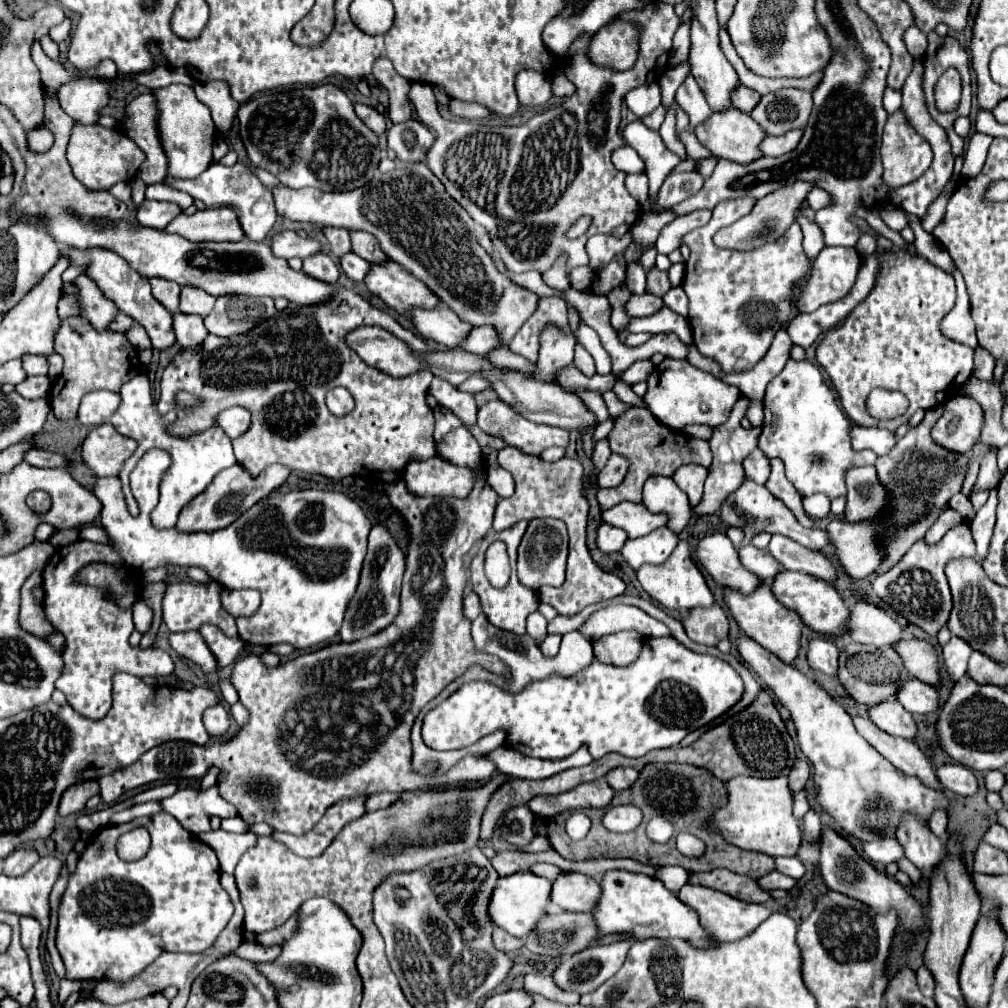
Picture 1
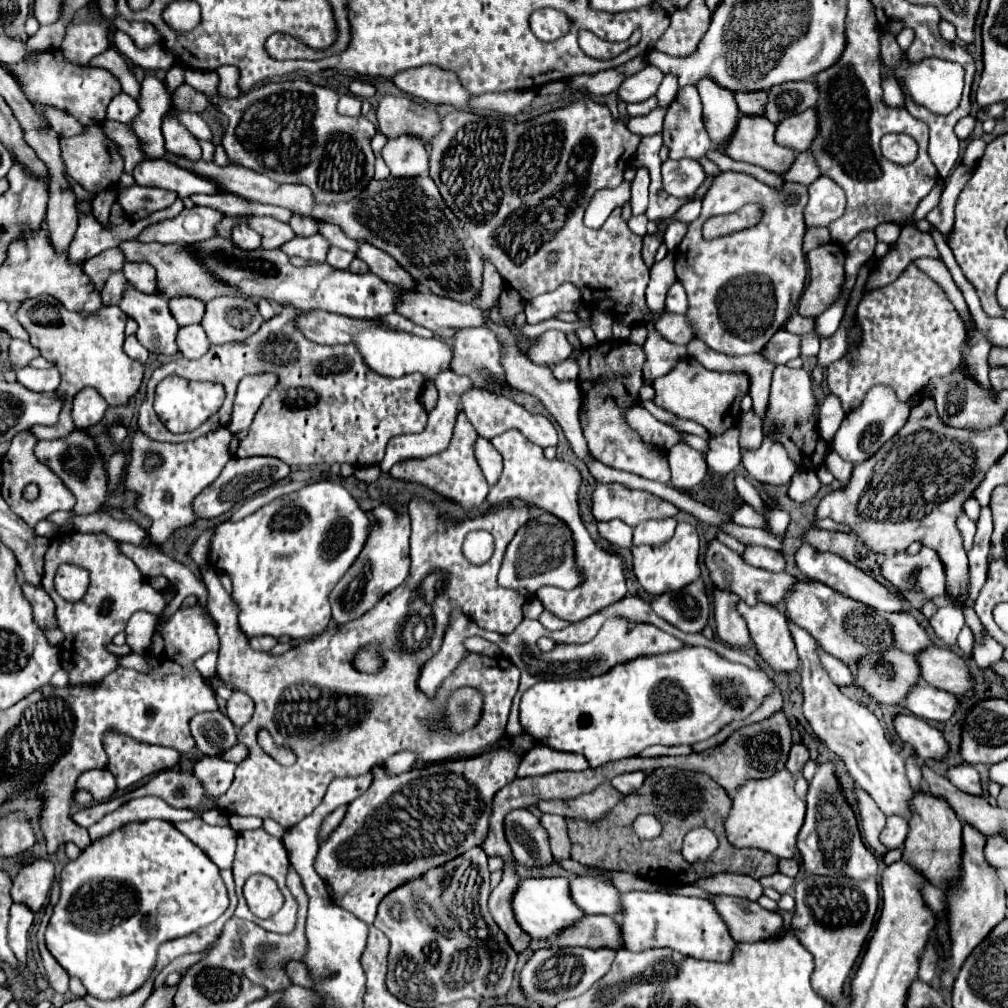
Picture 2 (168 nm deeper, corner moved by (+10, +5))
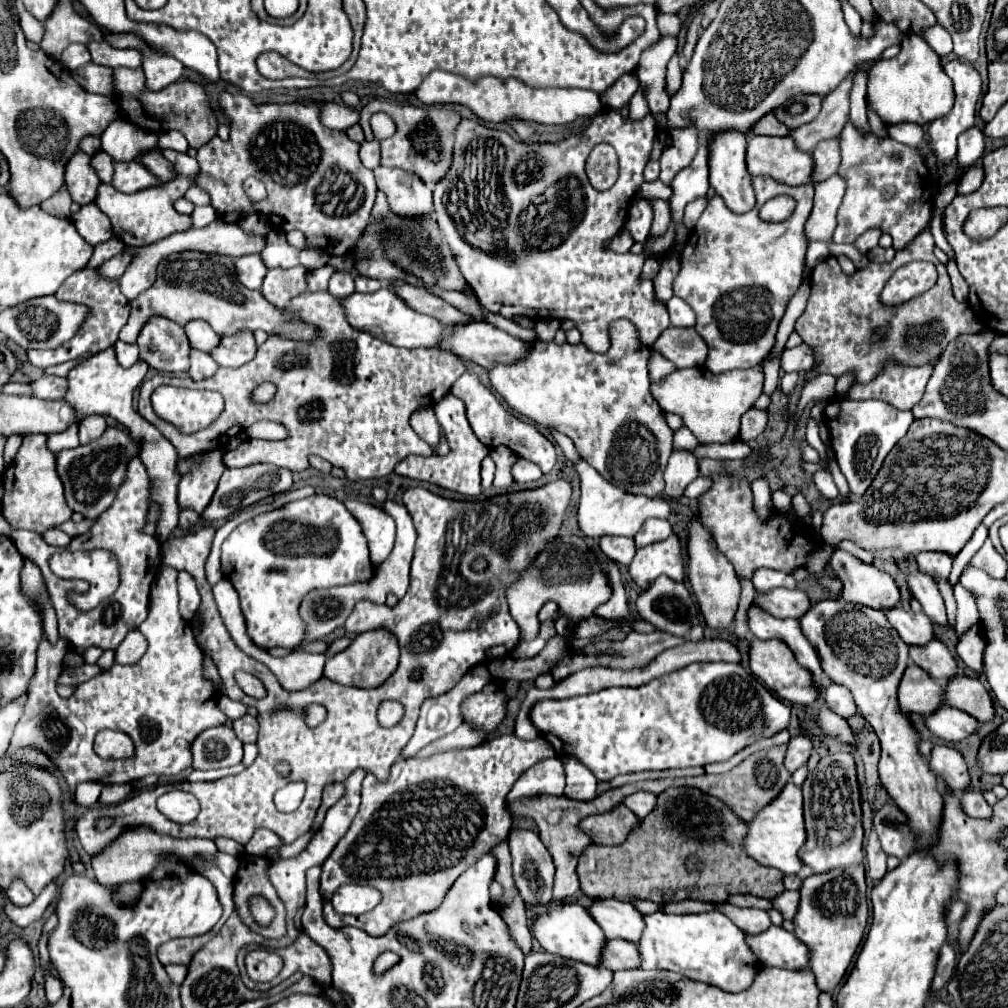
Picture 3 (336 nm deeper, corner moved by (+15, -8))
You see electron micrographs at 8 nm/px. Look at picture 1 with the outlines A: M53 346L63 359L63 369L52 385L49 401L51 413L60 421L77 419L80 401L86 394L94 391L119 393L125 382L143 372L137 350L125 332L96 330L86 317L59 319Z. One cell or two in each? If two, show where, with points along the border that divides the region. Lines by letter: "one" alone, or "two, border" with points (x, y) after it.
A: one

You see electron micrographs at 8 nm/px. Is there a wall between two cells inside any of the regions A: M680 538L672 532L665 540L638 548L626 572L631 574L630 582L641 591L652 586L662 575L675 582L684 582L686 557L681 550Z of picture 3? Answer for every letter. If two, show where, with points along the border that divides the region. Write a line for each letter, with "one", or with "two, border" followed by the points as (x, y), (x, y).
A: one

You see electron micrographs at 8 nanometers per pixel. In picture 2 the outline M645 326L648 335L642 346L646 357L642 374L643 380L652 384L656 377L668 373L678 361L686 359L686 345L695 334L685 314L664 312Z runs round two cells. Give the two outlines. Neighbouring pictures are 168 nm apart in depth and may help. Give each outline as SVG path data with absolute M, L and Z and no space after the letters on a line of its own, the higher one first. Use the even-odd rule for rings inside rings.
M664 312L662 316L653 320L653 325L659 336L675 345L686 346L695 338L694 331L690 328L685 314Z
M652 320L645 323L645 326L648 335L644 346L642 346L646 357L642 374L643 380L652 384L656 377L668 373L678 361L686 359L687 349L686 346L675 345L659 336L658 332L655 332Z

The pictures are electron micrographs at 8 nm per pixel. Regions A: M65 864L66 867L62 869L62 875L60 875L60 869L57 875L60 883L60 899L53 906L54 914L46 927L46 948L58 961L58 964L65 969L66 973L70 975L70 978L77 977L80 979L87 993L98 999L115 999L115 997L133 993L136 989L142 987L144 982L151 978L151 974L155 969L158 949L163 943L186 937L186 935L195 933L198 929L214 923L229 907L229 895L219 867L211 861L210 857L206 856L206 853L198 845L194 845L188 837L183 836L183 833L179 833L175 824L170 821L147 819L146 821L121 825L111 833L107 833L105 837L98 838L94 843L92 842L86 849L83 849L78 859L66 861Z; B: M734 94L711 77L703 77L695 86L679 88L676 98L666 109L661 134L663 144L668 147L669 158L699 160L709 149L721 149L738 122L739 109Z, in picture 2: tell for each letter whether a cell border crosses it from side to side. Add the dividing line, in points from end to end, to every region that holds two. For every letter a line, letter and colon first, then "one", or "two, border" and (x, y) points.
A: one
B: two, border (695, 86), (702, 106), (703, 125), (713, 147)

